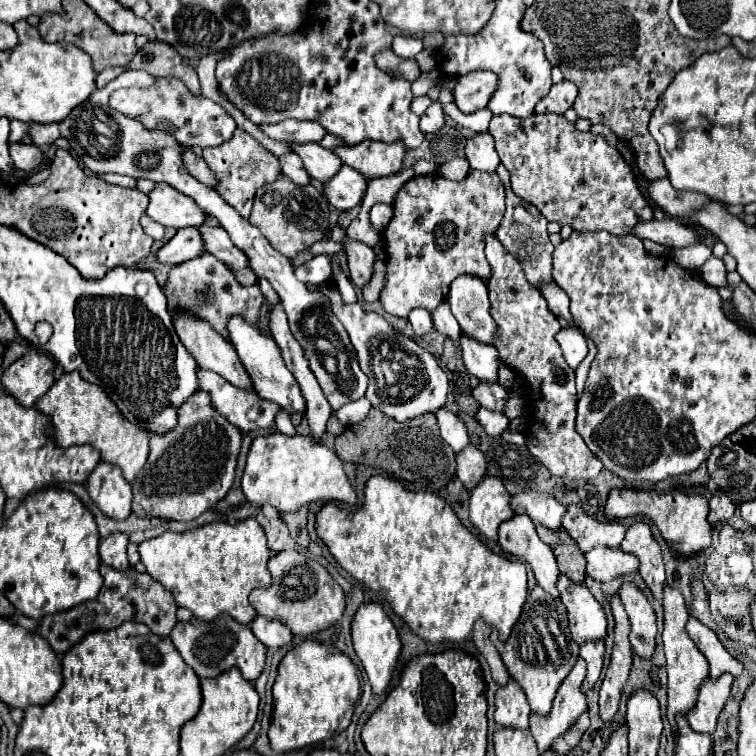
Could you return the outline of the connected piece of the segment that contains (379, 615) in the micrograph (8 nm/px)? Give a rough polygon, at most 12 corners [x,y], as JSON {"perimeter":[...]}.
{"perimeter":[[380,602],[358,606],[354,652],[372,692],[390,684],[400,640]]}

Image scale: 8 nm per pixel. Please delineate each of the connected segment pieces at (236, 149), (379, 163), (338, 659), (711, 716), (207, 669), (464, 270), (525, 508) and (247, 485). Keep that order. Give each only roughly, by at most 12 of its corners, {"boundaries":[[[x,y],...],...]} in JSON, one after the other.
{"boundaries":[[[244,128],[204,150],[212,186],[242,218],[278,158]],[[364,140],[332,152],[366,178],[400,170],[402,142]],[[304,640],[278,664],[274,752],[348,728],[360,670]],[[732,676],[706,678],[694,708],[692,730],[712,734],[730,694]],[[228,614],[170,634],[200,678],[238,666],[254,682],[266,646]],[[498,174],[414,176],[384,228],[380,302],[432,312],[460,274],[484,282]],[[526,490],[510,498],[516,514],[558,530],[566,506],[552,494]],[[256,436],[242,492],[284,514],[356,504],[336,452],[310,436]]]}

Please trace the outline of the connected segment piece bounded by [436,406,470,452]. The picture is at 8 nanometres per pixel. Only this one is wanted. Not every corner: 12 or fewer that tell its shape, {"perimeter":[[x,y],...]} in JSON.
{"perimeter":[[448,406],[436,412],[442,438],[458,452],[468,446],[464,422]]}

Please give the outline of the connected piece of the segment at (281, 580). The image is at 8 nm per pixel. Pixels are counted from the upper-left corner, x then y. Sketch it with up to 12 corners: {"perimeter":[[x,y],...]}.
{"perimeter":[[298,550],[268,560],[252,608],[310,636],[342,618],[344,592]]}

